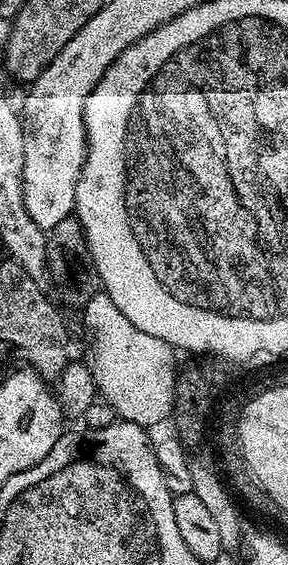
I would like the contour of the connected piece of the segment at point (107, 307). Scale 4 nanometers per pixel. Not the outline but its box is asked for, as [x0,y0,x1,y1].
[83,290,179,426]

